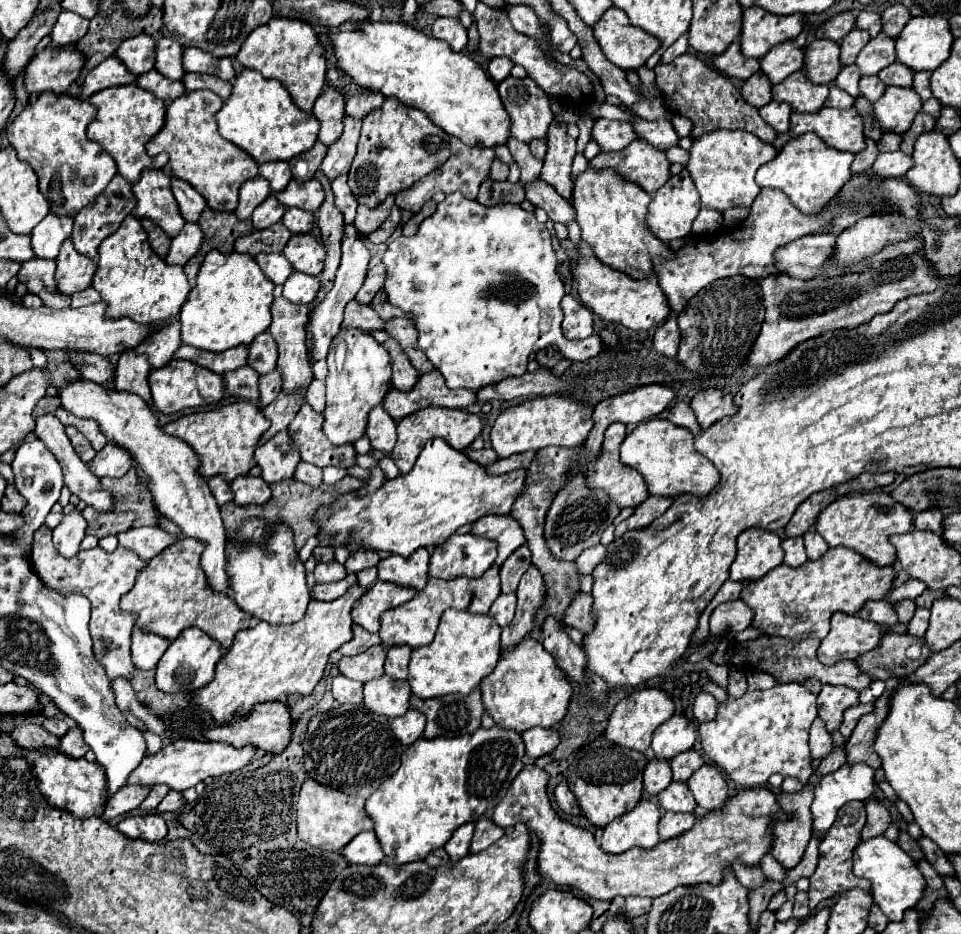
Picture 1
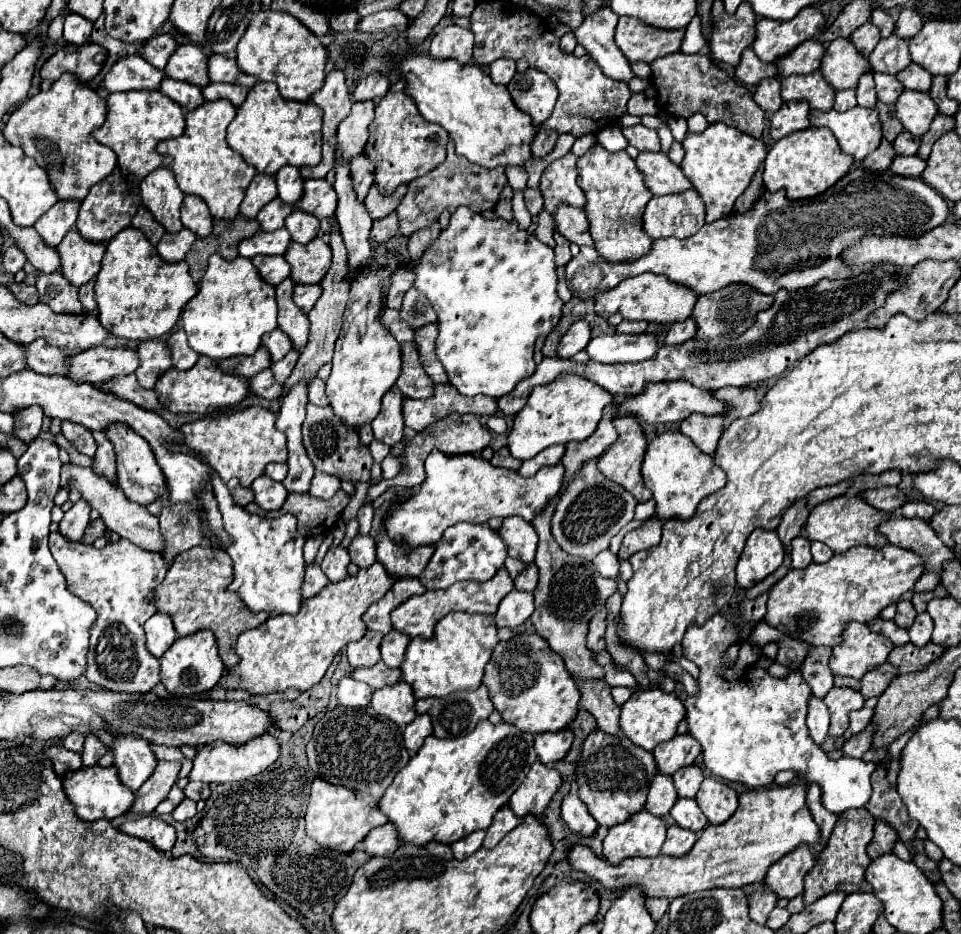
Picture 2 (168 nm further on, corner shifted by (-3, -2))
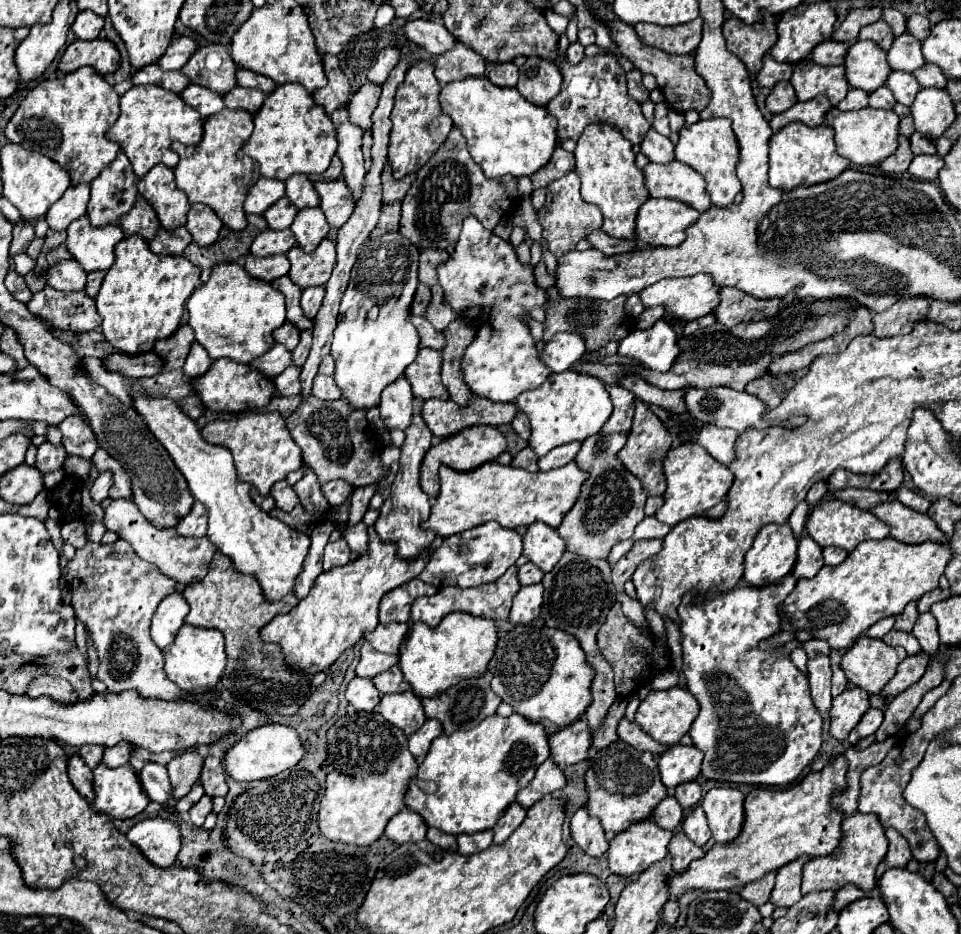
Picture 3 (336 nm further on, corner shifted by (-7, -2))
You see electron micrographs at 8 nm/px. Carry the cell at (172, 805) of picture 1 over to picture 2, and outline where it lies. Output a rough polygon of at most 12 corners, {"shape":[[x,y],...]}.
{"shape":[[184,800],[172,810],[178,822],[196,814],[196,802]]}

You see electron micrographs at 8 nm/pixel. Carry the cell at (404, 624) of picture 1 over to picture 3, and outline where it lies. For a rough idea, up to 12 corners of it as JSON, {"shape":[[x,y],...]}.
{"shape":[[518,568],[476,588],[446,586],[418,598],[412,622],[436,626],[460,610],[508,620]]}

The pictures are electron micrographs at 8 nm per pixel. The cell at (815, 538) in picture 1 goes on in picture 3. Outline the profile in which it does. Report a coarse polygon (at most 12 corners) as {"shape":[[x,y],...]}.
{"shape":[[824,548],[824,562],[838,566],[848,556],[846,550]]}

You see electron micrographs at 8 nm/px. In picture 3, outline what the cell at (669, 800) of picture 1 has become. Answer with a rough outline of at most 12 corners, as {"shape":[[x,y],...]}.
{"shape":[[700,806],[682,822],[682,832],[696,844],[710,840],[710,828]]}

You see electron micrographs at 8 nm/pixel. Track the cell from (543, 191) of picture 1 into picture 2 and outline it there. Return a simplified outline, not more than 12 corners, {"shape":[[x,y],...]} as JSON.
{"shape":[[558,204],[554,214],[562,236],[592,246],[588,218],[580,208]]}

